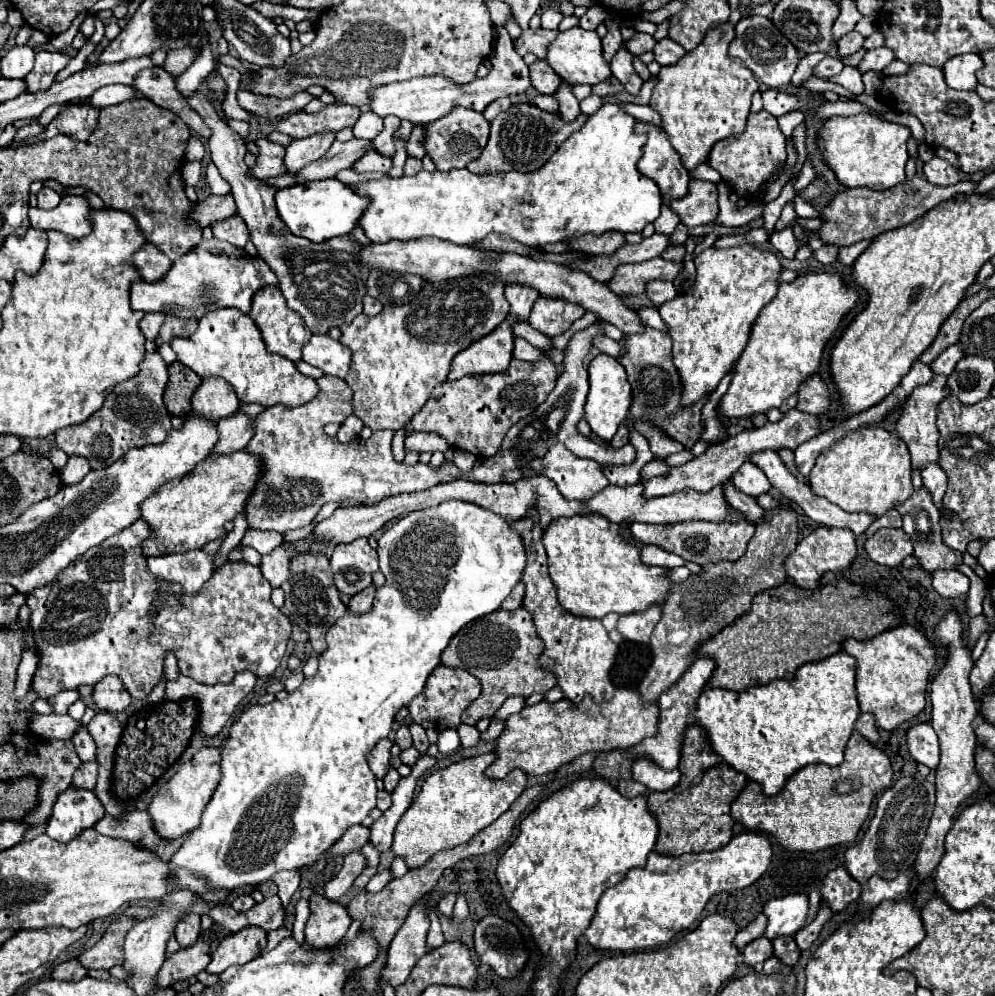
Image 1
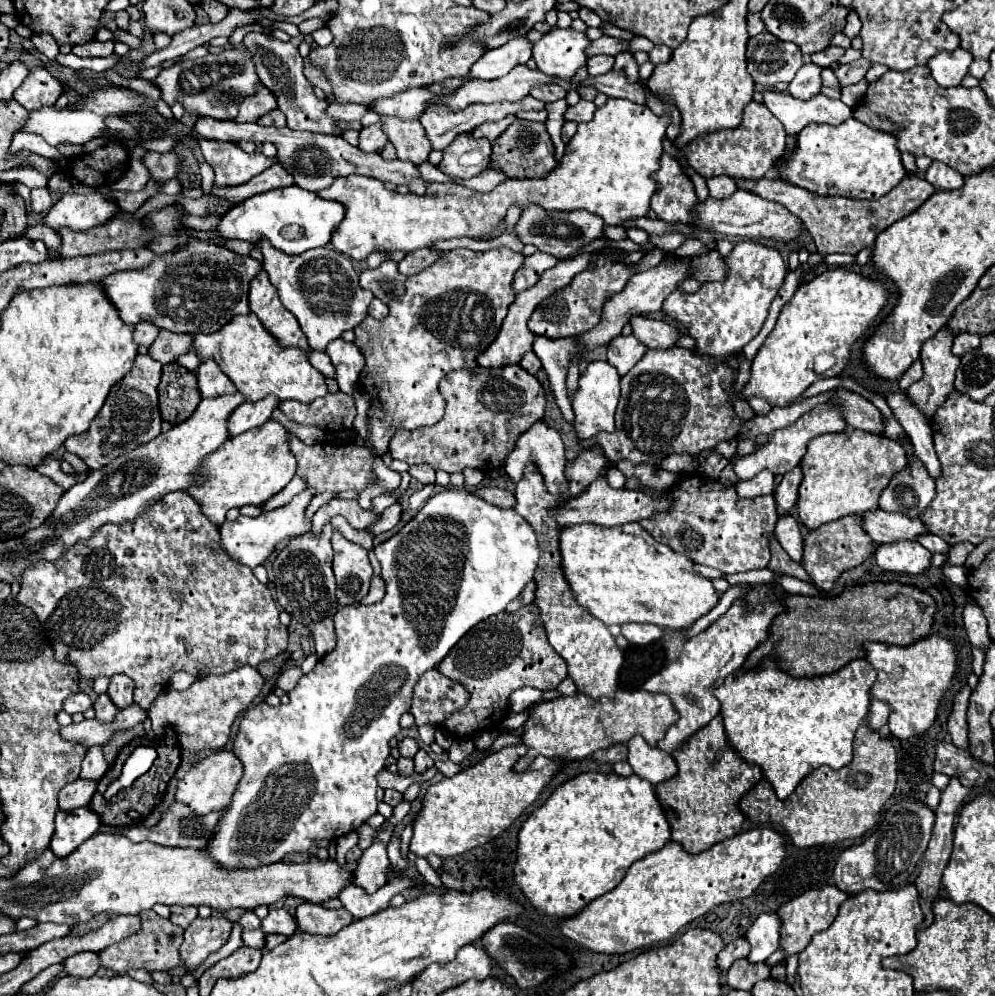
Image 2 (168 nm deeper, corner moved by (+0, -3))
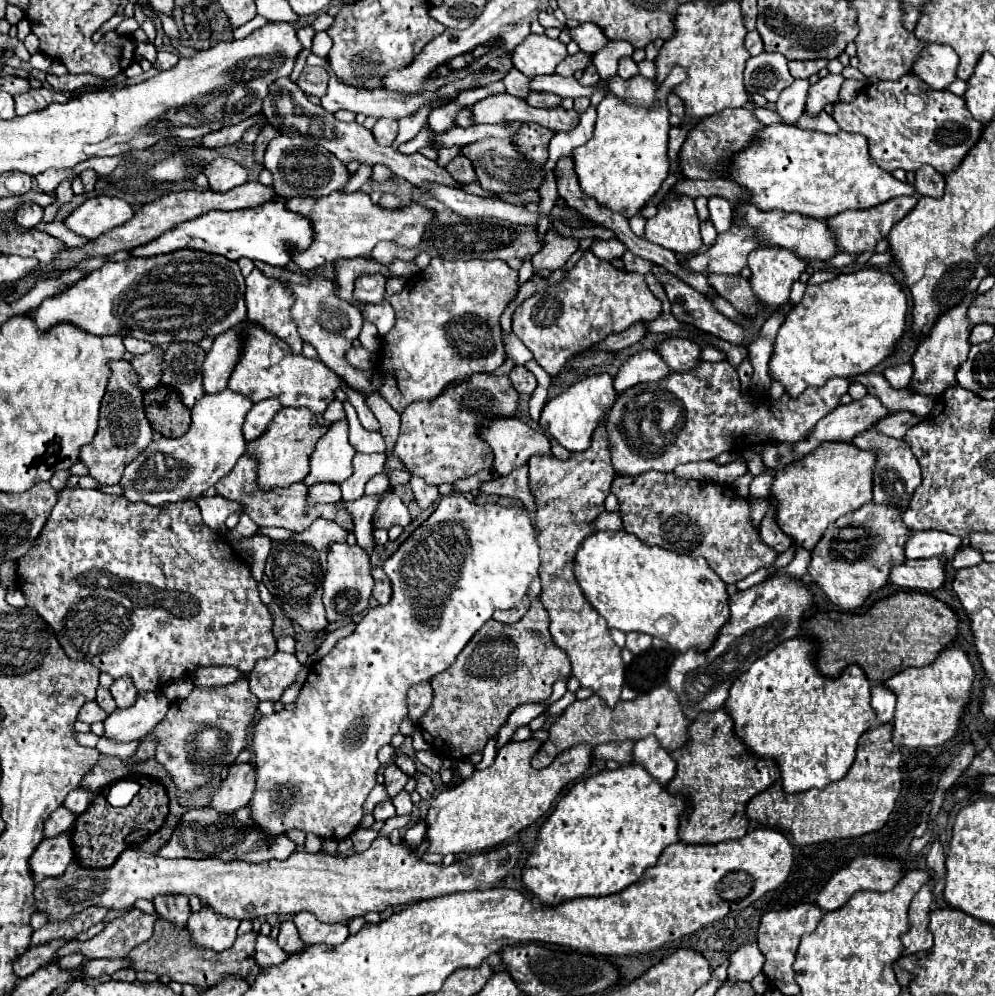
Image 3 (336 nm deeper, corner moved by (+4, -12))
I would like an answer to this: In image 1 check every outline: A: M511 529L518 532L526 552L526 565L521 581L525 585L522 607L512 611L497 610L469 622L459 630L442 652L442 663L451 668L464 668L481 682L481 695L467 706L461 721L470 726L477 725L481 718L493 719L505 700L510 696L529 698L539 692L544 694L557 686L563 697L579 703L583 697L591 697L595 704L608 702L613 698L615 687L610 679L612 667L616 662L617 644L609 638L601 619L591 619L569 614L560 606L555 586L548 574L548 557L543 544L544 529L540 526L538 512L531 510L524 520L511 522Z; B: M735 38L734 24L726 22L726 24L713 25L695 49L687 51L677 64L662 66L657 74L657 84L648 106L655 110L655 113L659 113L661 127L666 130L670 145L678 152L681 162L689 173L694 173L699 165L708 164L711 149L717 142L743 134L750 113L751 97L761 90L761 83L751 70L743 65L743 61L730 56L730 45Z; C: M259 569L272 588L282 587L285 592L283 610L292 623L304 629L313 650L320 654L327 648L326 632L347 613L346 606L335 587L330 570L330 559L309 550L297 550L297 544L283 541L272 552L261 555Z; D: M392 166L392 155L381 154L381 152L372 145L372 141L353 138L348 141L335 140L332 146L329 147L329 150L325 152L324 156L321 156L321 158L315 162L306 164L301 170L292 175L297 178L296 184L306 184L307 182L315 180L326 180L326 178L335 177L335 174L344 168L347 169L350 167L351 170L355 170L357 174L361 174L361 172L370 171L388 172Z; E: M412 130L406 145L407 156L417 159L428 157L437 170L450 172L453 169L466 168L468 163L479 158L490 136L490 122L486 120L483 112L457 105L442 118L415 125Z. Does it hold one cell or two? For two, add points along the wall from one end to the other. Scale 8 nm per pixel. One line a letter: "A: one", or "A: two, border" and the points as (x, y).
A: two, border (522, 606), (531, 616), (543, 644), (538, 663), (554, 676), (556, 685)
B: one
C: two, border (310, 551), (298, 554), (290, 562), (289, 575), (282, 586)
D: two, border (371, 144), (360, 155), (351, 166)
E: two, border (422, 125), (421, 143), (426, 156)

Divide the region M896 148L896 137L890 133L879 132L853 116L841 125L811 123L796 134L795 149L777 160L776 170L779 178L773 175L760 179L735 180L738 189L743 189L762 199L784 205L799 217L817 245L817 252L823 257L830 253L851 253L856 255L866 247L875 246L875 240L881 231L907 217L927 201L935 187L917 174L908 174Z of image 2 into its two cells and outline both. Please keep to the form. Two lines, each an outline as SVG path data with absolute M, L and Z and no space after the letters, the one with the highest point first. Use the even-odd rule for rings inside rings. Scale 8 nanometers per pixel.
M853 116L841 125L811 123L796 134L795 149L777 160L776 170L779 178L796 187L808 189L811 193L828 197L844 197L858 200L877 200L893 187L897 187L907 176L901 159L901 152L896 148L896 137L890 133L879 132Z
M907 174L897 187L893 187L887 195L883 195L877 200L858 200L844 197L828 197L811 193L808 189L802 189L791 185L773 175L760 177L760 179L740 179L735 180L738 189L743 189L762 199L767 199L774 203L784 205L799 217L805 225L807 231L817 245L817 252L823 257L830 253L851 253L856 255L866 247L875 246L875 240L881 231L896 223L903 217L907 217L916 211L927 201L933 193L935 187L925 179L921 179L917 174Z

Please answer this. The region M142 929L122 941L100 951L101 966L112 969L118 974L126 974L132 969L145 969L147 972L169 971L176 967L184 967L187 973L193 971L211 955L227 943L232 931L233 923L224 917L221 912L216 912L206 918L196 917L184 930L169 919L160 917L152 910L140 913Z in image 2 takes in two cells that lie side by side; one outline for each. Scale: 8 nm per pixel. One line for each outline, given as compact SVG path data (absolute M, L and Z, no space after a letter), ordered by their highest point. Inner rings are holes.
M152 910L140 913L142 929L122 941L100 951L101 966L112 969L118 974L126 974L132 969L145 969L147 972L169 971L176 967L184 966L183 958L180 956L180 946L184 940L184 929L178 927L169 919L160 917Z
M216 911L207 919L197 916L190 921L180 946L180 956L187 973L193 974L211 953L227 943L232 927L233 923Z

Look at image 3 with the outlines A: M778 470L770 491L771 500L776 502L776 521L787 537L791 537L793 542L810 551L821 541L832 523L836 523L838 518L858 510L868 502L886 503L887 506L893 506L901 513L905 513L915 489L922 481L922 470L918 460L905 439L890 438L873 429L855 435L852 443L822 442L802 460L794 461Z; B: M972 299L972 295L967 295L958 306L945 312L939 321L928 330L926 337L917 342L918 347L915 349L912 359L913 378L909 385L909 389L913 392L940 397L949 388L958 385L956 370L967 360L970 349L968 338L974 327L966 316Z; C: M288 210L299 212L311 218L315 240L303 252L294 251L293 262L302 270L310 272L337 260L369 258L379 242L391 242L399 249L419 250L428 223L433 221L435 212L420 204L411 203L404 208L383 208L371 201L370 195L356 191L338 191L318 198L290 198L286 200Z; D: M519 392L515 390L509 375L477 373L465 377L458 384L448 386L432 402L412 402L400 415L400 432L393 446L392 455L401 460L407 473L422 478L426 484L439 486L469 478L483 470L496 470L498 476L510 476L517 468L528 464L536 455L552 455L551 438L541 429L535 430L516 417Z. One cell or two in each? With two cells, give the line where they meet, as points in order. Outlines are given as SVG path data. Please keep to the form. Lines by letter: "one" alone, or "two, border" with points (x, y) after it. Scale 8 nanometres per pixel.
A: two, border (852, 443), (861, 449), (869, 449), (875, 455), (872, 478), (873, 500)
B: one
C: one
D: two, border (515, 416), (490, 418), (479, 429), (479, 435), (491, 449), (493, 455), (492, 468)

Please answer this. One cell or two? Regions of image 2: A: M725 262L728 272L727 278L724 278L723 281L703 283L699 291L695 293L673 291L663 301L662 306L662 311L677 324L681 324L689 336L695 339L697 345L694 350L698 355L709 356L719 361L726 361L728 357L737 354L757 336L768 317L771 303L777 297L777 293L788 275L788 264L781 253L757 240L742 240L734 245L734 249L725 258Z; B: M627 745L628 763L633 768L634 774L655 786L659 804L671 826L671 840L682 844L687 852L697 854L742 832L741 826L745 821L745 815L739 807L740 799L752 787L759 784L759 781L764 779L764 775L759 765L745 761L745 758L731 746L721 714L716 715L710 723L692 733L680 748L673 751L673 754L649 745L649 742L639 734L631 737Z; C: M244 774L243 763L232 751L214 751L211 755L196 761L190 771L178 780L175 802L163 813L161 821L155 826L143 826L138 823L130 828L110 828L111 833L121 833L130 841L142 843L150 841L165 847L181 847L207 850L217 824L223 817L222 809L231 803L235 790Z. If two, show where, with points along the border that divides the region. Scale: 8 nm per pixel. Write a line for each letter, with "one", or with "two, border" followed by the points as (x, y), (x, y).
A: one
B: two, border (672, 754), (671, 756), (677, 766), (676, 773), (655, 786)
C: two, border (175, 801), (182, 801), (197, 814), (221, 810)

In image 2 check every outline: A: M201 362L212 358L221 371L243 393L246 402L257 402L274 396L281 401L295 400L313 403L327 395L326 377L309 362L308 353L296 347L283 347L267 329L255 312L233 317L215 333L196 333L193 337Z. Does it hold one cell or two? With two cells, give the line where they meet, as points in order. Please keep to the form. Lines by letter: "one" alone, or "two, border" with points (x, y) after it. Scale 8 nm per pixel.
A: one

